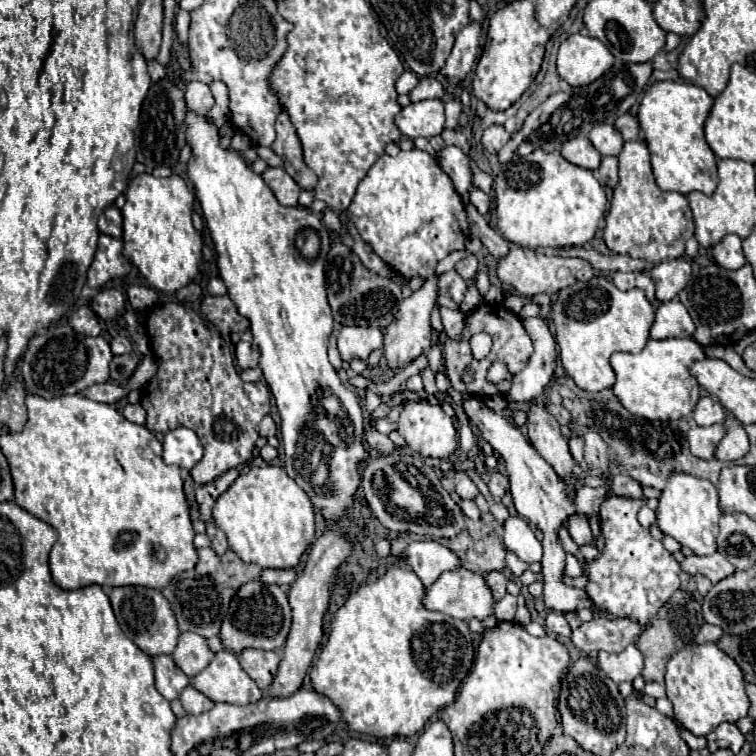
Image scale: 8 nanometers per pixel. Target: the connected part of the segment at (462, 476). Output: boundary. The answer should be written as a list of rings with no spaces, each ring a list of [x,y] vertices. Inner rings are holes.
[[[456,471],[456,493],[460,499],[476,499],[480,495],[476,483],[466,475],[466,471]]]

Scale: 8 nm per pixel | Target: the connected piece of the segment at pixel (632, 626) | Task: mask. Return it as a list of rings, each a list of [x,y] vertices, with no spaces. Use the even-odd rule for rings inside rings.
[[[612,617],[612,619],[592,619],[582,623],[572,631],[572,643],[582,651],[608,651],[620,653],[632,645],[648,625],[638,625],[630,617]]]

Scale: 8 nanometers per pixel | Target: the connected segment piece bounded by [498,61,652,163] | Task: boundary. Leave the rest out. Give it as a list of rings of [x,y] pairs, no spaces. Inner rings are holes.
[[[616,61],[598,81],[586,87],[570,87],[568,91],[552,93],[544,103],[540,103],[524,121],[522,129],[518,129],[510,141],[500,149],[498,157],[502,163],[508,163],[512,157],[530,155],[536,149],[544,149],[548,153],[556,151],[568,139],[586,137],[594,125],[614,123],[622,113],[626,113],[642,95],[644,85],[652,73],[652,61],[646,63],[624,63]]]

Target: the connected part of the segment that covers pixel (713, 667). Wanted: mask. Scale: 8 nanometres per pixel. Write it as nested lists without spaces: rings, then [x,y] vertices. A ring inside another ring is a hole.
[[[716,643],[692,645],[672,655],[666,669],[666,691],[674,705],[674,719],[698,737],[708,735],[724,721],[736,723],[748,715],[750,707],[740,667]]]

